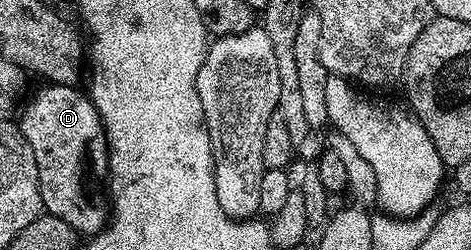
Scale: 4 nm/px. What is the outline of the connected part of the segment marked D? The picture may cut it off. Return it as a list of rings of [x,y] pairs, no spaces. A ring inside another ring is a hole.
[[[51,82],[43,86],[45,88],[33,94],[32,101],[18,117],[20,133],[26,142],[30,142],[30,150],[34,150],[43,211],[62,218],[62,222],[66,222],[77,234],[95,234],[104,229],[106,212],[88,197],[88,188],[84,185],[84,163],[88,160],[88,147],[96,139],[101,139],[100,115],[79,87]]]

